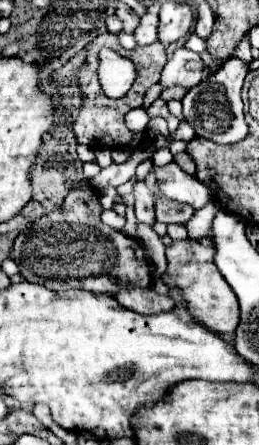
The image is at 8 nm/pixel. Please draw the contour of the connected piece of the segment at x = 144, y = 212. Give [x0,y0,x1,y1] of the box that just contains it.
[134,181,154,225]

